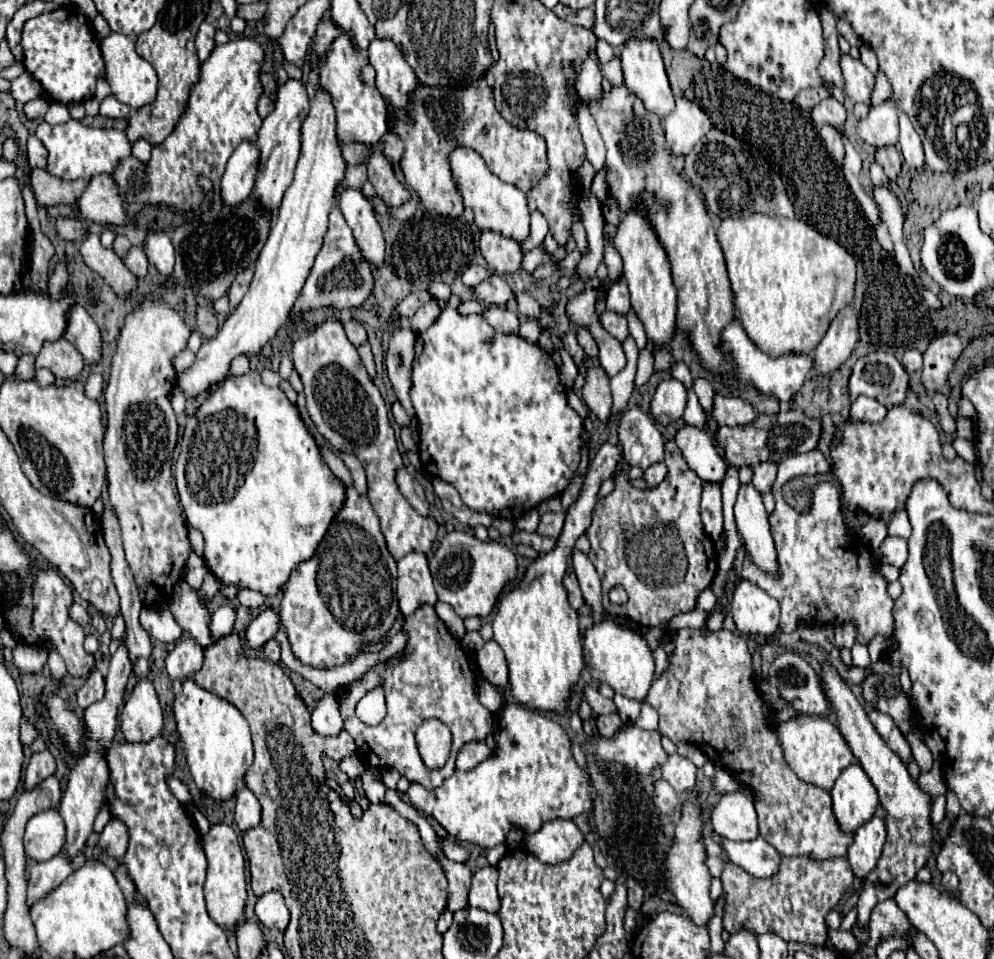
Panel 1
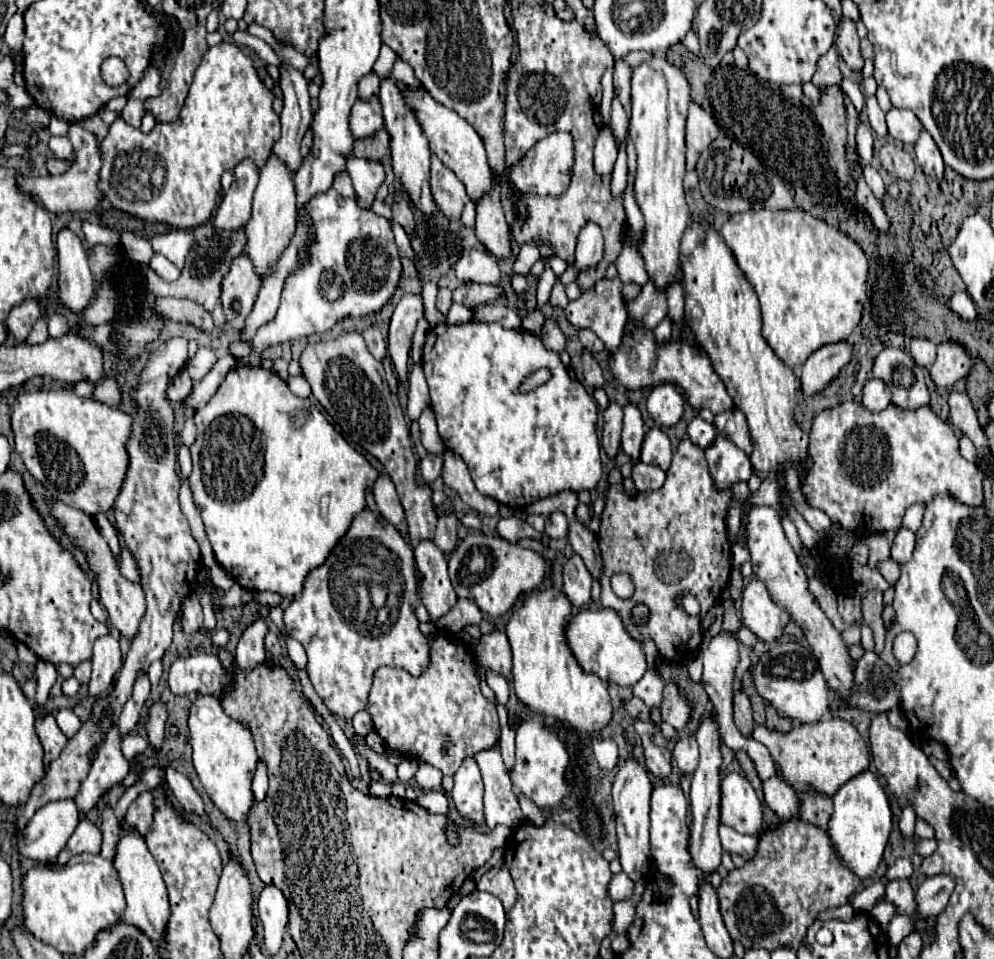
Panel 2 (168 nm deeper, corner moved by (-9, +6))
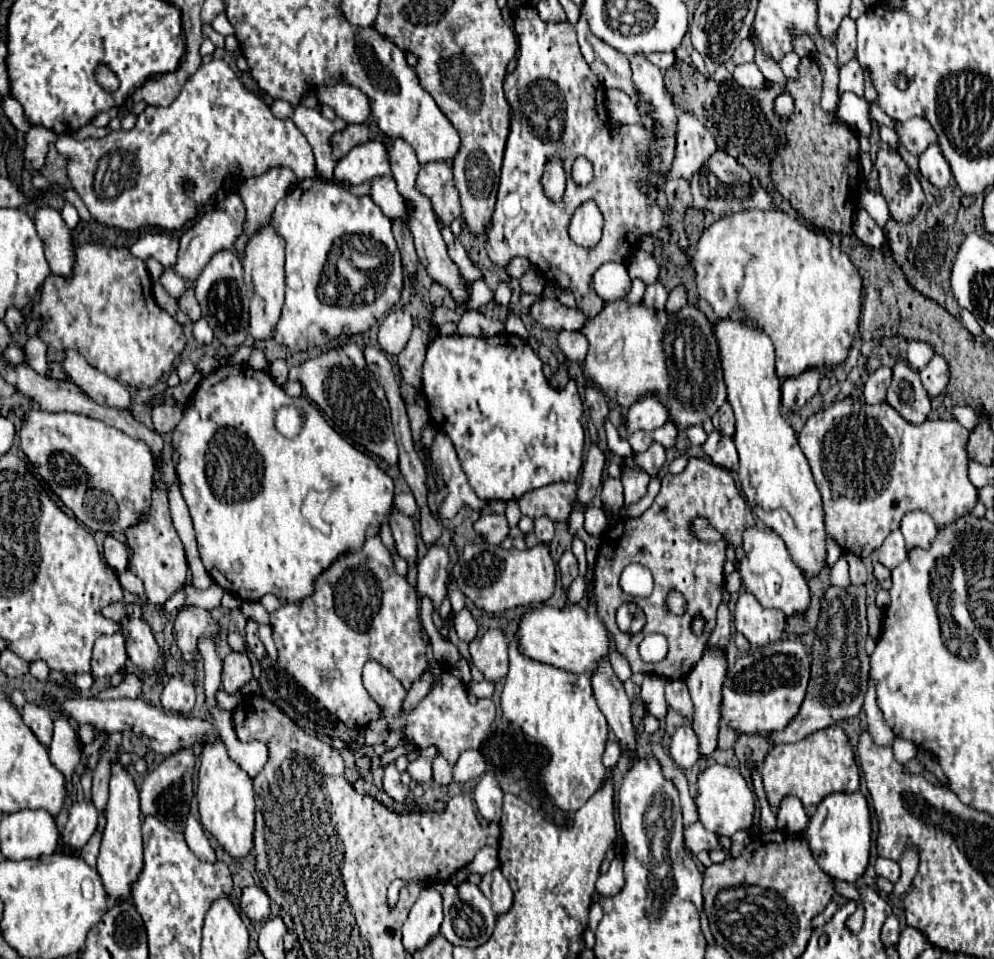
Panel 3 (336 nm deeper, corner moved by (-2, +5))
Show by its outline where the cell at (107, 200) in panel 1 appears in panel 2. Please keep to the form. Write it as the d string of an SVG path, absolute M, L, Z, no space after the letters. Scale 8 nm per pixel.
M74 124L74 130L70 130L70 142L74 146L74 154L72 154L72 168L62 174L62 176L46 176L46 178L18 178L18 182L22 182L22 186L26 186L26 190L30 190L30 194L34 194L34 198L38 198L42 202L42 206L52 212L52 214L66 214L66 212L96 212L102 206L104 194L98 188L98 180L100 180L100 154L98 154L98 140L94 134L86 132L84 128L80 128L78 124Z

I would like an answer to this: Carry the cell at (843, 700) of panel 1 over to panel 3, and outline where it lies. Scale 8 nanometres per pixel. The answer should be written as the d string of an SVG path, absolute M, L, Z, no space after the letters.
M749 527L743 533L743 549L745 549L745 559L739 563L741 569L741 579L745 585L745 591L751 593L763 607L773 607L781 609L787 617L801 615L809 607L809 587L805 575L795 567L785 543L775 535L773 531Z

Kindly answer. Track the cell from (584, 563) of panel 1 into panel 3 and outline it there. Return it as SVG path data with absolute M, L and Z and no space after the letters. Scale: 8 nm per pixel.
M551 483L547 487L529 491L517 503L521 513L531 519L547 515L553 521L567 521L573 511L575 495L577 483Z

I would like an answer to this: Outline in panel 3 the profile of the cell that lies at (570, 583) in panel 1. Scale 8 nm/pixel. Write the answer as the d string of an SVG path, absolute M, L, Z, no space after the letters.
M565 551L559 559L559 573L561 573L561 583L567 589L571 581L577 577L577 559L571 551Z

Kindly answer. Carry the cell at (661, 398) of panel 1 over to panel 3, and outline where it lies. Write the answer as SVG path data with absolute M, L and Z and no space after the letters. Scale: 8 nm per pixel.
M647 395L629 407L625 427L629 433L639 429L659 429L669 421L665 407L653 395Z

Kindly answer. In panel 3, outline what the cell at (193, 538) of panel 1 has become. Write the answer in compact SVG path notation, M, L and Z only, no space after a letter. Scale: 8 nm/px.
M163 403L163 405L153 407L153 411L151 411L153 427L155 427L155 431L159 431L161 435L173 431L173 429L177 427L177 423L179 423L181 417L183 417L183 407L181 407L181 403L175 403L175 405Z

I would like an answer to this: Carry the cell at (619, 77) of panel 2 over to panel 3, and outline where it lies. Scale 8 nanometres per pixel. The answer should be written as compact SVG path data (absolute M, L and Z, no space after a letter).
M607 89L607 111L609 119L615 123L643 123L643 115L637 111L635 103L623 95L619 89Z

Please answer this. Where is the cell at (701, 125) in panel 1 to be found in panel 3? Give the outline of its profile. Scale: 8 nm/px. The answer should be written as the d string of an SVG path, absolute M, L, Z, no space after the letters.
M691 113L677 115L675 133L675 159L669 169L671 179L687 179L707 163L707 159L717 151L717 143L711 131Z

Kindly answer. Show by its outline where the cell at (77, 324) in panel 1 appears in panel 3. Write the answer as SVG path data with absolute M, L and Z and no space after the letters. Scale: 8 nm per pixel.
M37 207L33 221L39 237L43 239L45 257L49 261L51 273L71 275L71 263L73 263L71 231L63 223L59 211L53 207Z

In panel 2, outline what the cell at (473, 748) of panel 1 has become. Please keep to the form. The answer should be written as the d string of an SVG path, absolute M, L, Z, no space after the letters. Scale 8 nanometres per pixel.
M496 746L474 754L476 764L482 770L484 778L484 812L486 826L494 828L496 824L504 824L510 830L516 830L524 824L520 804L512 794L510 778L506 774L506 766L500 758L500 750Z

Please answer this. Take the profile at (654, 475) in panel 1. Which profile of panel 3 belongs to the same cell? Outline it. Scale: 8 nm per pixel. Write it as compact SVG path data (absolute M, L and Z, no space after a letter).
M627 457L625 465L627 465L627 471L623 473L621 483L625 489L625 505L631 505L631 503L637 503L647 493L649 475L637 467L633 457Z

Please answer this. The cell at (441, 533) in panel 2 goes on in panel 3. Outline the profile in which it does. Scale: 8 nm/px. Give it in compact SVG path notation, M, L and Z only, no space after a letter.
M431 545L427 555L417 563L417 593L433 601L435 611L439 611L443 599L447 597L447 577L449 577L449 557L441 545Z

